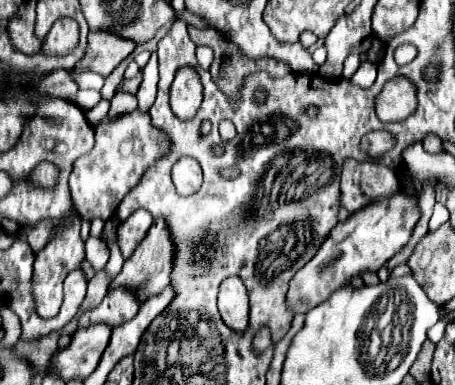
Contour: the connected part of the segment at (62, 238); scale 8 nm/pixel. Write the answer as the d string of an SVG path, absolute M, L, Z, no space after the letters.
M76 215L76 221L66 223L60 229L60 235L56 235L56 239L52 239L52 243L48 243L48 247L44 247L44 251L38 253L38 259L34 263L34 299L40 317L48 319L58 313L62 305L62 281L68 275L68 271L80 269L82 261L86 259L84 245L86 243L80 237L80 217Z

